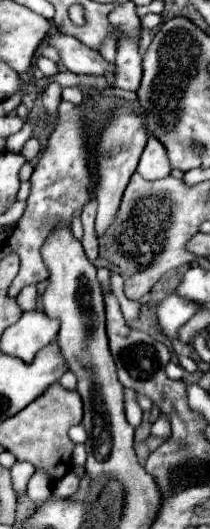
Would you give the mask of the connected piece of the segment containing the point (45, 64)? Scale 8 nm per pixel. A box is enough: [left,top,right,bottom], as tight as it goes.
[36,56,60,78]

